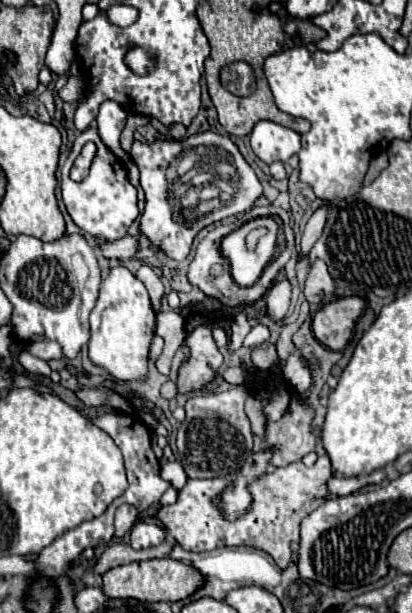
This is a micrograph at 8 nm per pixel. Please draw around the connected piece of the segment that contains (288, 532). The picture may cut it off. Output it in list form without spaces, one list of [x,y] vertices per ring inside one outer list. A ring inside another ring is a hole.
[[[328,454],[320,456],[314,466],[304,466],[304,462],[292,462],[284,468],[276,468],[262,480],[256,480],[250,486],[254,496],[254,508],[240,516],[236,522],[228,522],[222,518],[218,508],[214,508],[212,498],[222,492],[228,484],[222,478],[212,480],[188,480],[186,486],[178,492],[178,500],[172,506],[162,506],[156,518],[164,524],[164,530],[178,540],[184,550],[190,552],[210,552],[224,546],[250,546],[268,552],[276,566],[284,570],[290,564],[292,540],[300,540],[300,522],[312,510],[316,510],[322,502],[338,498],[330,494],[328,480],[334,476]]]

